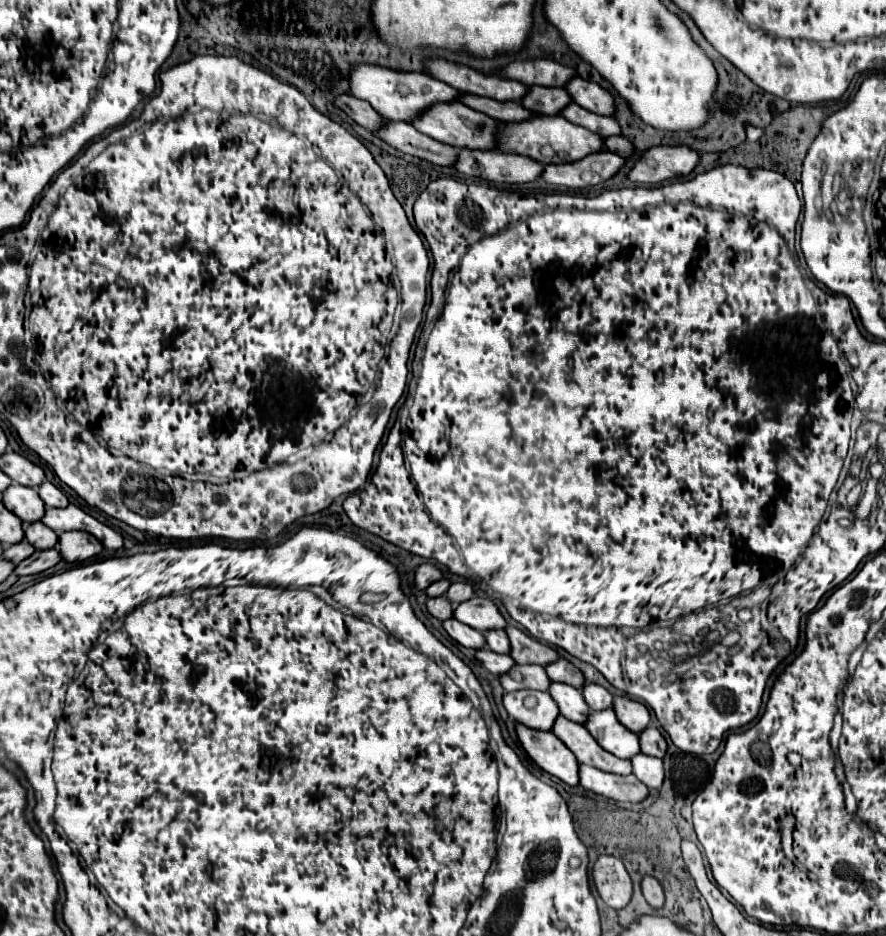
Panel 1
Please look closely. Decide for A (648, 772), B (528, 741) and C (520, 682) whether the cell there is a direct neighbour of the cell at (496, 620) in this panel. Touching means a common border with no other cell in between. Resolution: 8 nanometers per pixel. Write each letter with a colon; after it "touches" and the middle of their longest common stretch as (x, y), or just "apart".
A: apart
B: apart
C: apart

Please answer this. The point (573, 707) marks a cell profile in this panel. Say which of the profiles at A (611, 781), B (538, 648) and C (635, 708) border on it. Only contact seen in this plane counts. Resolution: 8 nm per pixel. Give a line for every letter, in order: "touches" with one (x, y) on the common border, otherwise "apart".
A: apart
B: apart
C: apart

